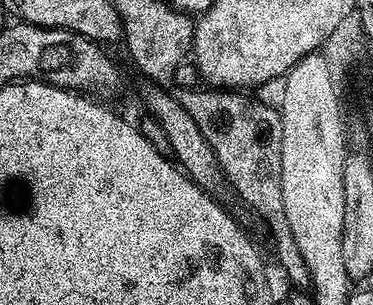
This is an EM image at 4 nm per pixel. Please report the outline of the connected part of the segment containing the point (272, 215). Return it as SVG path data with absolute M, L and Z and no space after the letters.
M220 89L204 90L208 91L177 90L176 100L198 122L202 135L218 157L220 168L223 169L231 190L236 191L266 223L274 243L276 259L289 281L296 286L293 288L309 288L309 267L299 252L298 241L291 232L282 201L282 121L279 110L258 101L246 101L242 96L245 94L242 93Z

